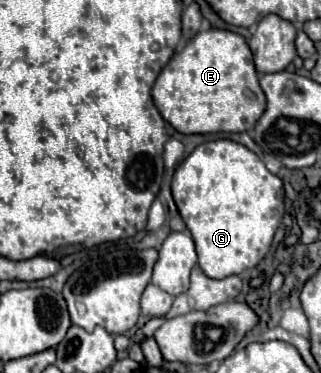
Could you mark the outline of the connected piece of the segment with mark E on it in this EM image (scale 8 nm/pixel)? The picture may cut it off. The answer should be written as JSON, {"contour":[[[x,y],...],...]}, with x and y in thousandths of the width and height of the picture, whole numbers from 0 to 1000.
{"contour":[[[654,72],[648,83],[611,88],[567,137],[542,142],[542,153],[498,190],[480,233],[474,265],[505,314],[561,357],[741,357],[791,346],[798,324],[829,292],[829,260],[804,228],[804,196],[785,164],[785,137],[766,105],[748,88],[698,83]]]}

